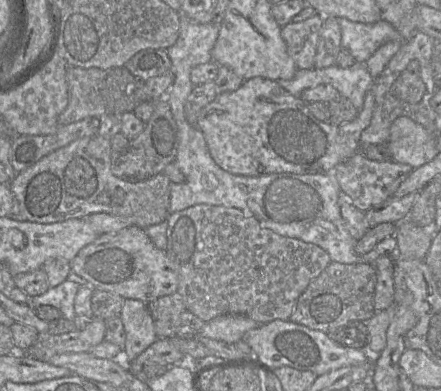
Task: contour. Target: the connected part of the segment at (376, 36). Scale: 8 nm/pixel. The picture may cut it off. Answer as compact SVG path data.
M337 19L341 29L341 48L347 49L356 62L366 62L383 44L403 41L400 33L387 21L375 23Z

